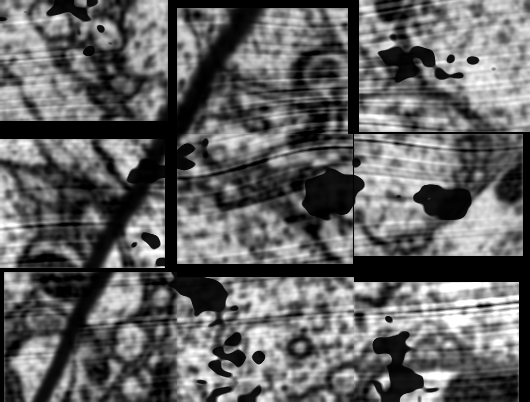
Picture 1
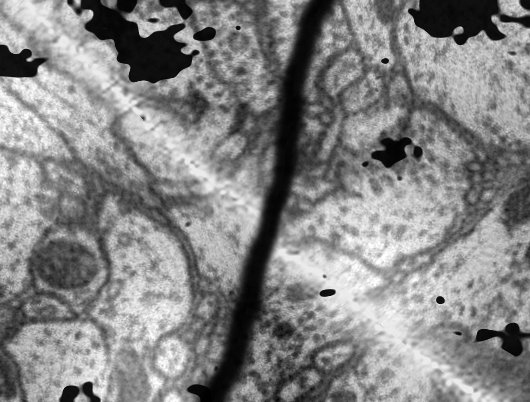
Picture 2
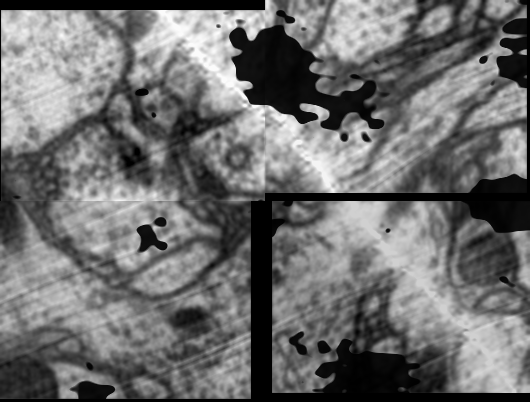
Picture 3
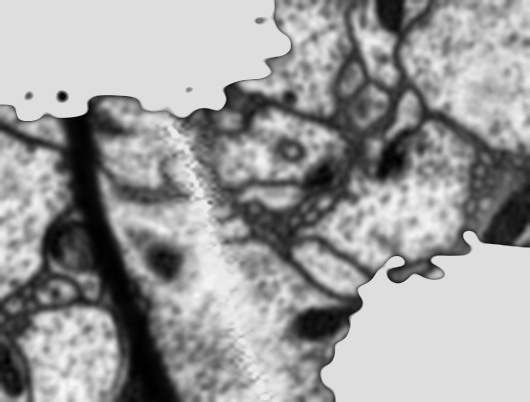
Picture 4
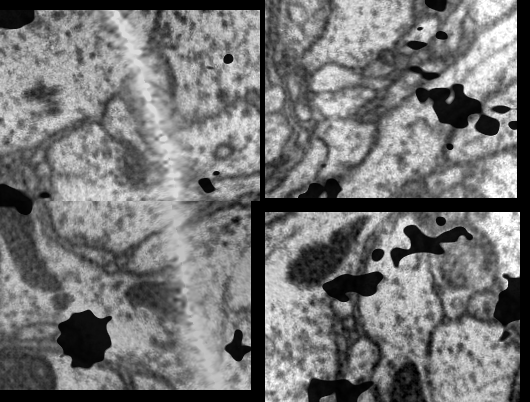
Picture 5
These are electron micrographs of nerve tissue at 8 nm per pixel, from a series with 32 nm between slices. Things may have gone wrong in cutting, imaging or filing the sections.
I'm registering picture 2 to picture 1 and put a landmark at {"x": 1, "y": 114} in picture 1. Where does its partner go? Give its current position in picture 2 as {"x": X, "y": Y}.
{"x": 6, "y": 118}

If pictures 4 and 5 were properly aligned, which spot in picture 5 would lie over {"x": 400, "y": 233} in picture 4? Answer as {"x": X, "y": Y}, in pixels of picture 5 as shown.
{"x": 105, "y": 215}

